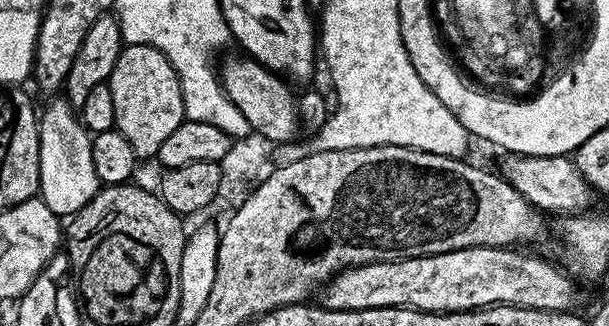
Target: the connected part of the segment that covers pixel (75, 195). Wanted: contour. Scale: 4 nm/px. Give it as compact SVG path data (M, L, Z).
M57 97L46 111L39 115L41 129L41 148L39 149L39 165L41 166L41 189L39 198L45 202L59 217L72 217L77 214L87 201L97 196L99 180L95 173L95 165L91 157L90 132L75 114L75 108L68 99Z

